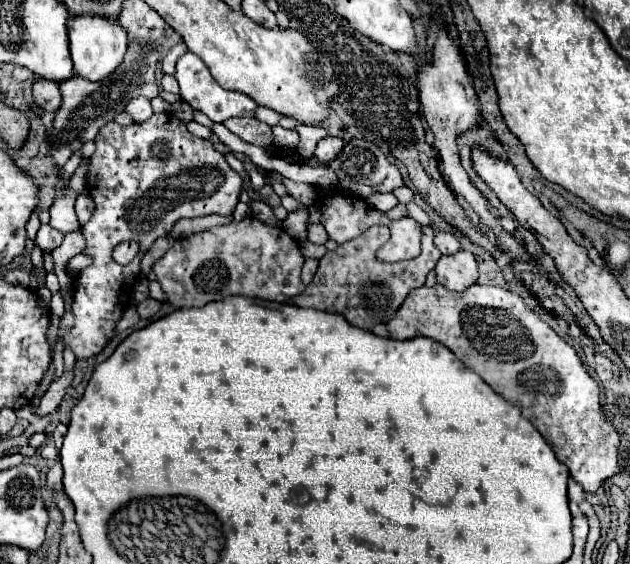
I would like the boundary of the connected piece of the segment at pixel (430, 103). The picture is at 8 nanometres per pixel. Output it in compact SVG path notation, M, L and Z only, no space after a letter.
M430 20L428 28L440 28L440 30L438 30L438 34L436 34L436 42L434 42L434 48L432 48L432 58L430 58L426 64L422 64L422 66L418 68L418 72L416 72L416 88L418 88L418 92L420 92L422 114L424 114L426 122L430 124L430 130L432 130L432 134L434 134L434 144L432 144L432 146L438 150L440 160L442 160L442 164L444 164L444 174L450 176L450 182L452 182L454 190L456 190L458 194L462 194L462 196L472 204L472 208L478 212L480 220L482 220L486 226L490 226L490 230L496 234L498 242L500 242L514 258L526 256L526 258L528 258L528 264L532 266L532 272L534 272L536 276L542 276L544 286L542 286L542 290L536 294L536 298L540 300L544 294L548 294L548 296L554 300L554 312L560 314L562 318L566 318L566 320L570 322L572 318L570 318L570 314L568 314L568 310L566 310L564 300L562 300L560 296L556 296L556 292L554 292L556 286L554 286L554 284L548 280L548 276L542 272L540 264L538 264L534 258L530 258L530 256L526 254L526 248L522 246L522 242L520 242L518 238L514 238L512 234L508 234L508 232L500 226L500 220L488 210L488 200L472 186L468 174L466 174L464 168L460 166L458 146L456 146L456 134L466 132L468 128L472 128L472 126L478 124L478 118L480 118L478 98L476 98L476 92L474 92L474 88L472 88L472 82L470 82L470 78L468 78L468 72L466 72L466 68L464 68L464 64L462 64L462 60L460 60L460 54L458 54L456 44L448 38L446 30L442 30L442 26L438 26L438 22Z

